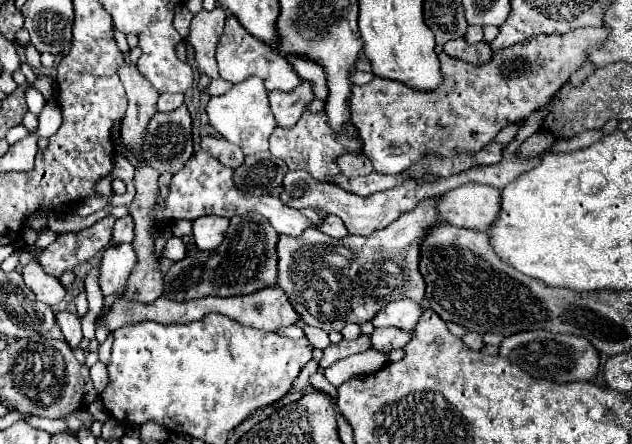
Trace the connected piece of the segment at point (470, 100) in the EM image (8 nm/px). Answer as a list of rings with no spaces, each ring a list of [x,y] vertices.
[[[607,26],[599,28],[577,28],[567,34],[539,34],[509,48],[493,52],[489,62],[471,64],[461,58],[439,54],[441,68],[445,72],[445,84],[437,88],[437,92],[413,92],[413,88],[405,88],[393,80],[375,78],[373,82],[353,88],[351,96],[351,118],[359,136],[363,138],[363,154],[371,160],[375,172],[379,174],[403,174],[417,160],[435,154],[443,158],[453,158],[463,152],[477,152],[485,148],[505,126],[513,122],[525,120],[531,112],[545,106],[551,96],[561,90],[561,86],[569,80],[569,76],[579,70],[587,62],[587,50],[601,48],[609,36]]]

